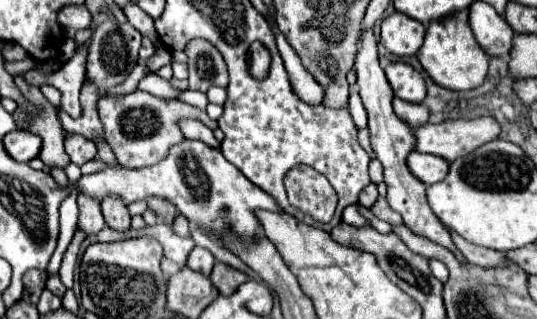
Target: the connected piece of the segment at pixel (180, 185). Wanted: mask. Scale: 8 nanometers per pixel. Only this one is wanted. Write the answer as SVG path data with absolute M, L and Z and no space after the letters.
M189 139L173 145L165 159L147 169L131 171L117 165L115 169L107 167L105 171L83 175L77 181L77 191L91 193L91 197L97 197L99 201L111 193L119 193L119 197L123 197L127 205L131 201L149 197L169 199L189 221L197 223L215 241L227 227L233 229L241 239L253 239L261 229L253 211L281 211L275 201L271 201L271 197L267 197L267 193L263 193L261 189L255 189L251 181L247 181L247 177L243 177L243 173L239 173L239 169L235 169L235 165L231 165L219 149Z

